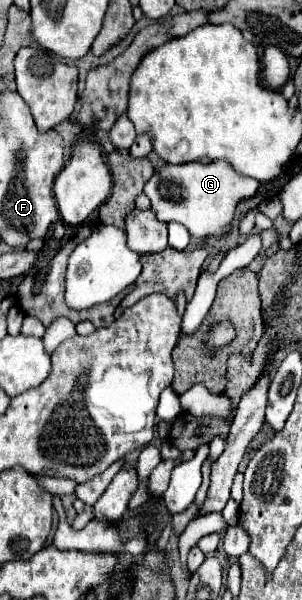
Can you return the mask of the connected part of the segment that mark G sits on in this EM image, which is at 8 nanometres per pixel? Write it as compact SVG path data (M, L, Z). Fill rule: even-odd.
M188 162L188 164L164 164L144 186L144 194L152 202L152 210L156 210L156 216L162 222L176 220L184 224L190 234L194 236L214 236L214 238L224 238L232 230L232 218L234 218L234 208L240 200L252 198L258 190L260 182L256 182L250 176L236 174L226 162L212 162L212 164L200 164L200 162ZM168 186L178 186L180 188L180 198L166 198L166 192L170 190Z

